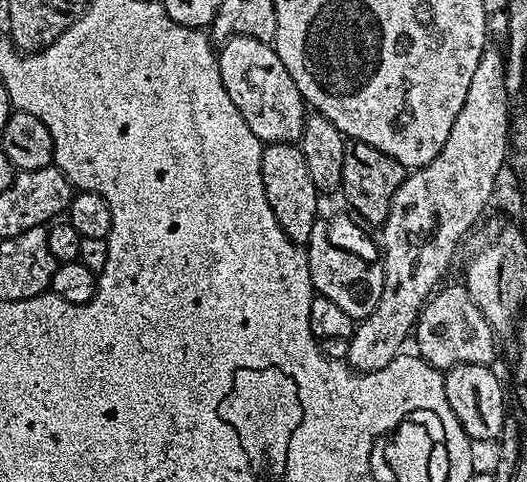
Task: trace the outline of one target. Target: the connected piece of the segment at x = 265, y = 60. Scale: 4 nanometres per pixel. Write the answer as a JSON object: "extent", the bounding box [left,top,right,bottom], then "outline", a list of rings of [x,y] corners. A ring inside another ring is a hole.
{"extent":[216,36,308,144],"outline":[[[240,36],[225,39],[221,46],[216,54],[220,80],[224,84],[224,92],[228,92],[240,116],[244,116],[244,124],[252,128],[252,132],[263,144],[297,143],[302,137],[308,107],[300,88],[296,88],[296,80],[292,80],[292,76],[284,68],[284,60],[280,60],[273,45],[248,36]]]}

